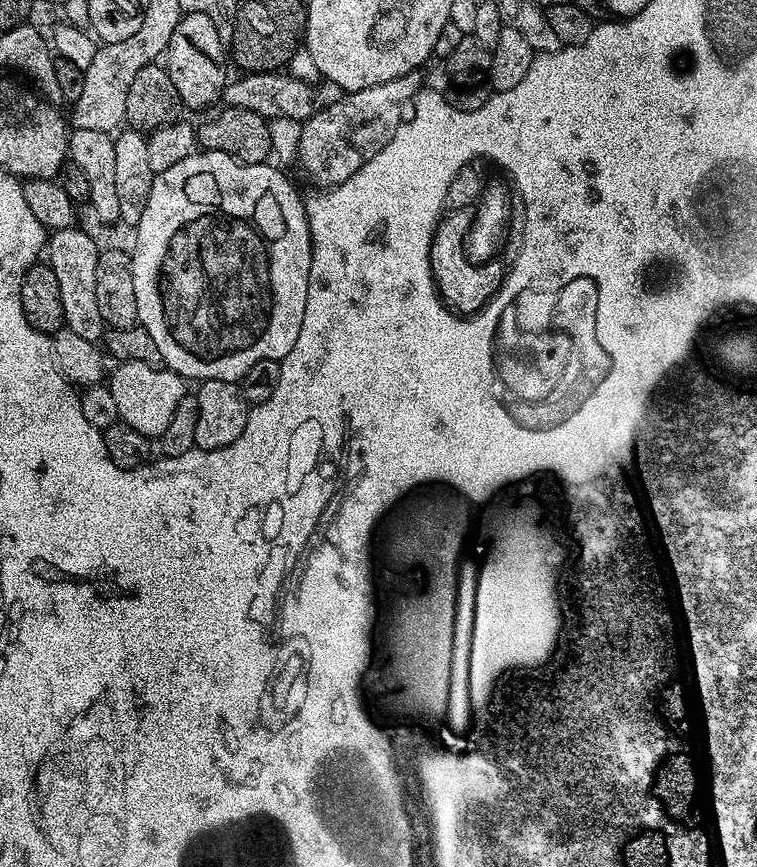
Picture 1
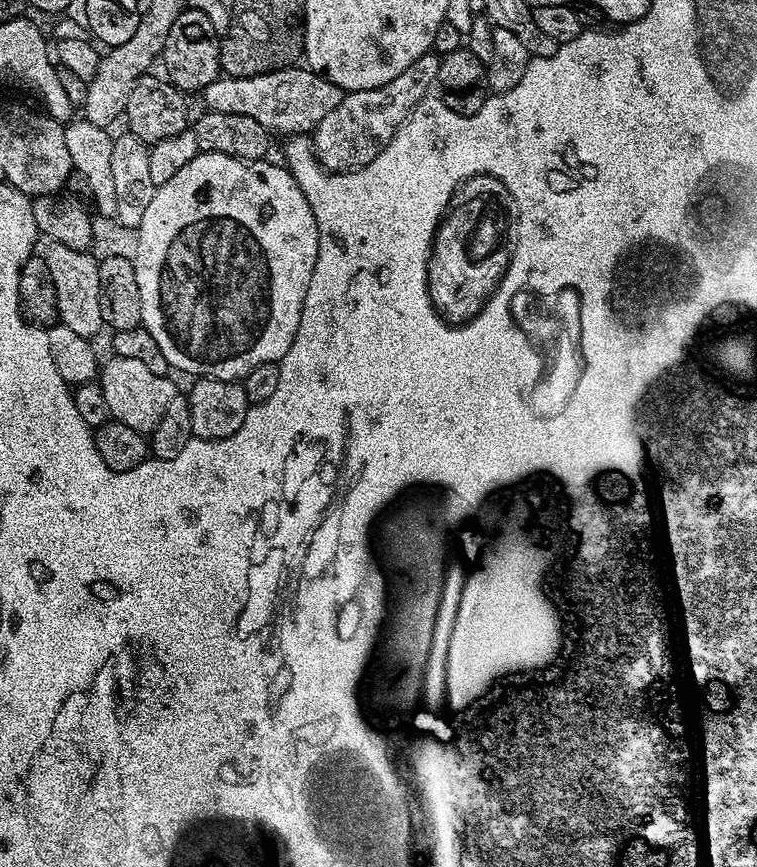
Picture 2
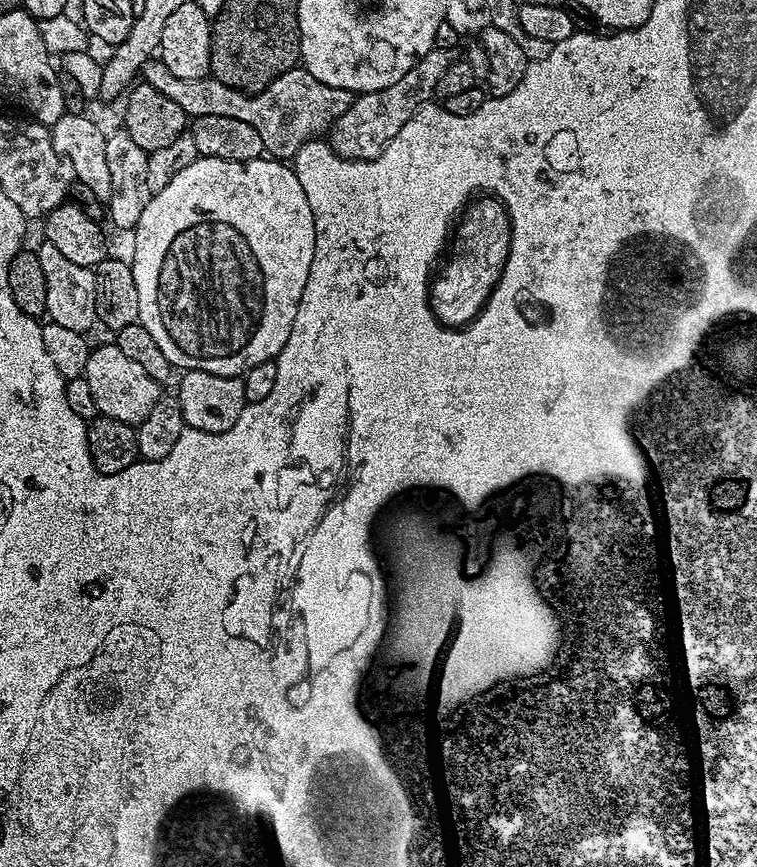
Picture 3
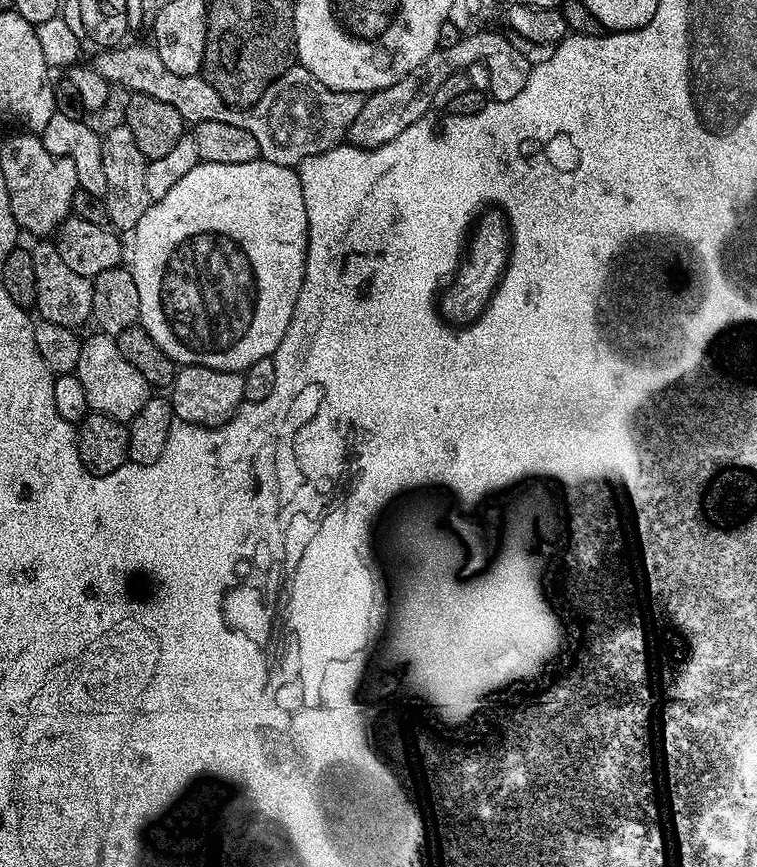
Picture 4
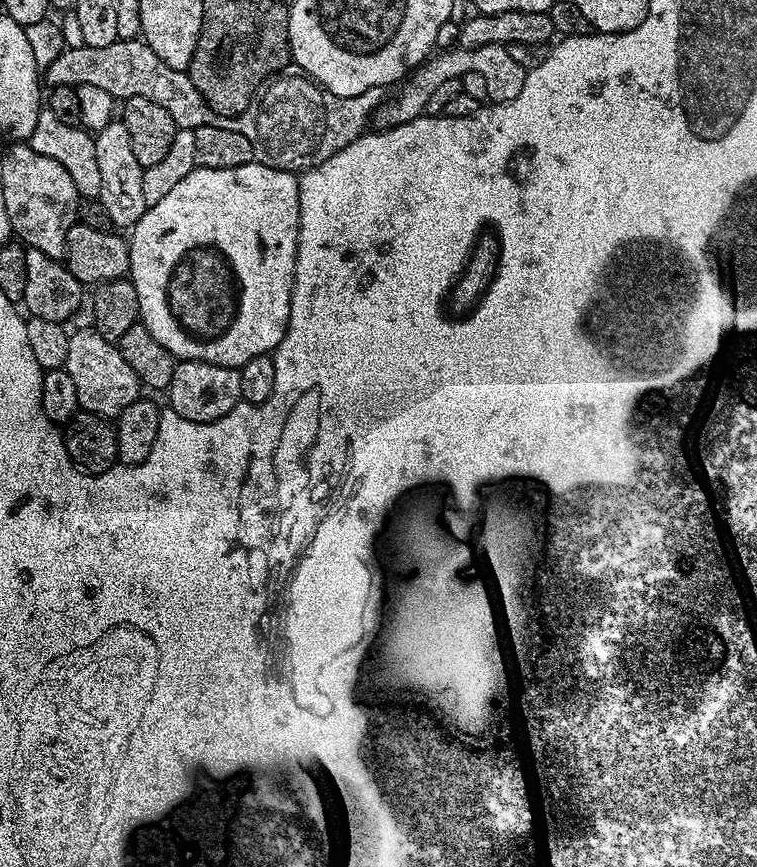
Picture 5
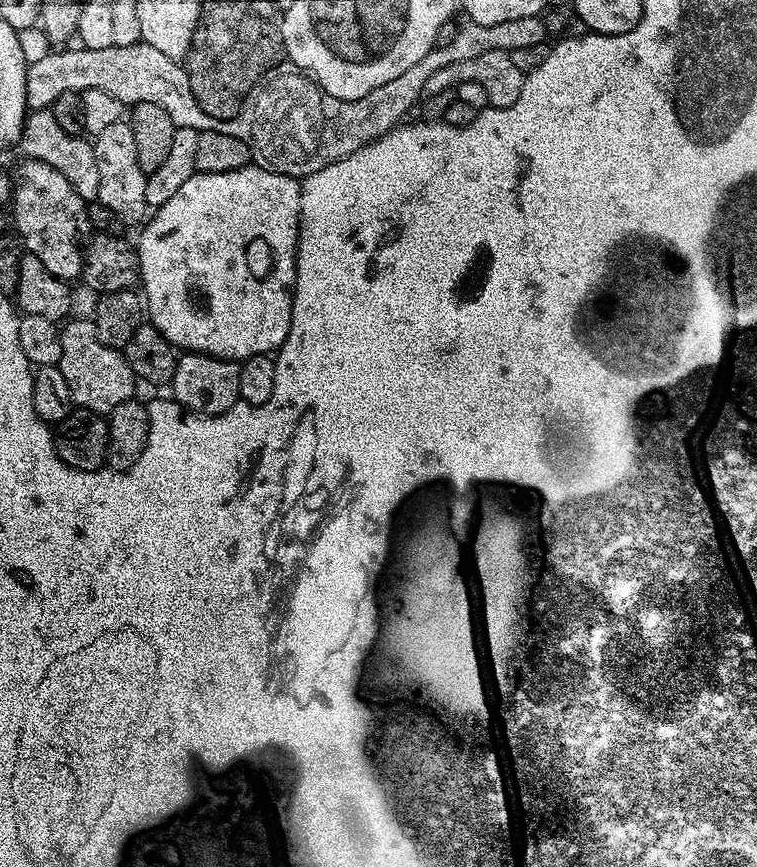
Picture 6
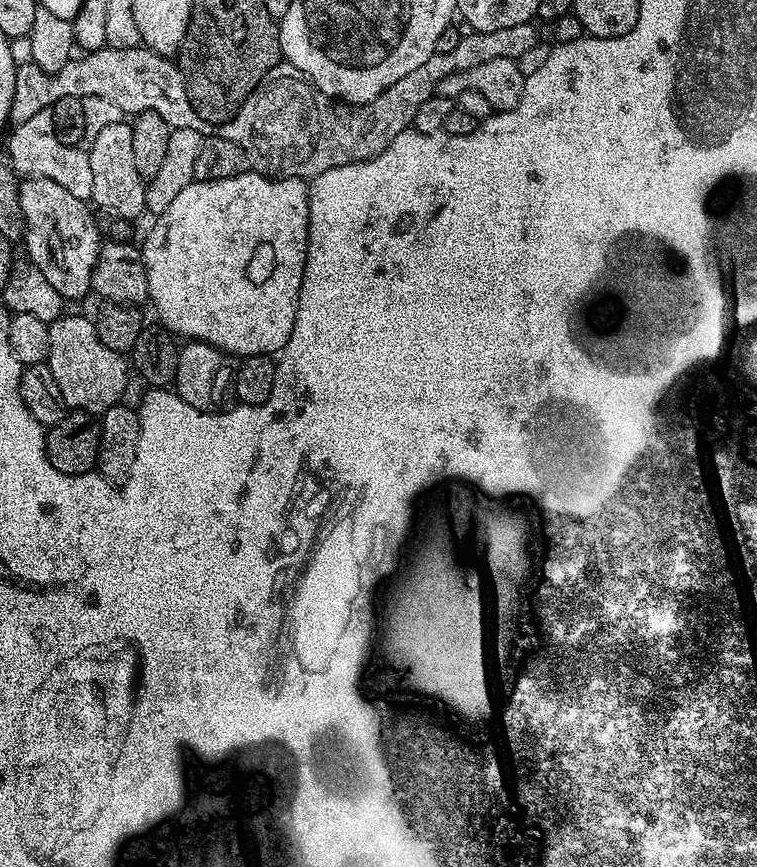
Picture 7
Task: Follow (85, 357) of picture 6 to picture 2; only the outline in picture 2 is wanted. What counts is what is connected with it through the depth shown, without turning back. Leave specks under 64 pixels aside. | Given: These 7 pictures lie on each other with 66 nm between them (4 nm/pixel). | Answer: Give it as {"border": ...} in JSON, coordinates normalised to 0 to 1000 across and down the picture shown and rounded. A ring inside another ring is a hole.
{"border":[[[149,409],[148,415],[136,416],[129,429],[129,442],[140,459],[143,479],[149,484],[172,491],[172,496],[182,496],[199,501],[206,495],[214,478],[219,478],[219,468],[225,468],[225,459],[235,454],[235,448],[227,444],[226,433],[203,431],[189,418],[177,413],[161,413]]]}

